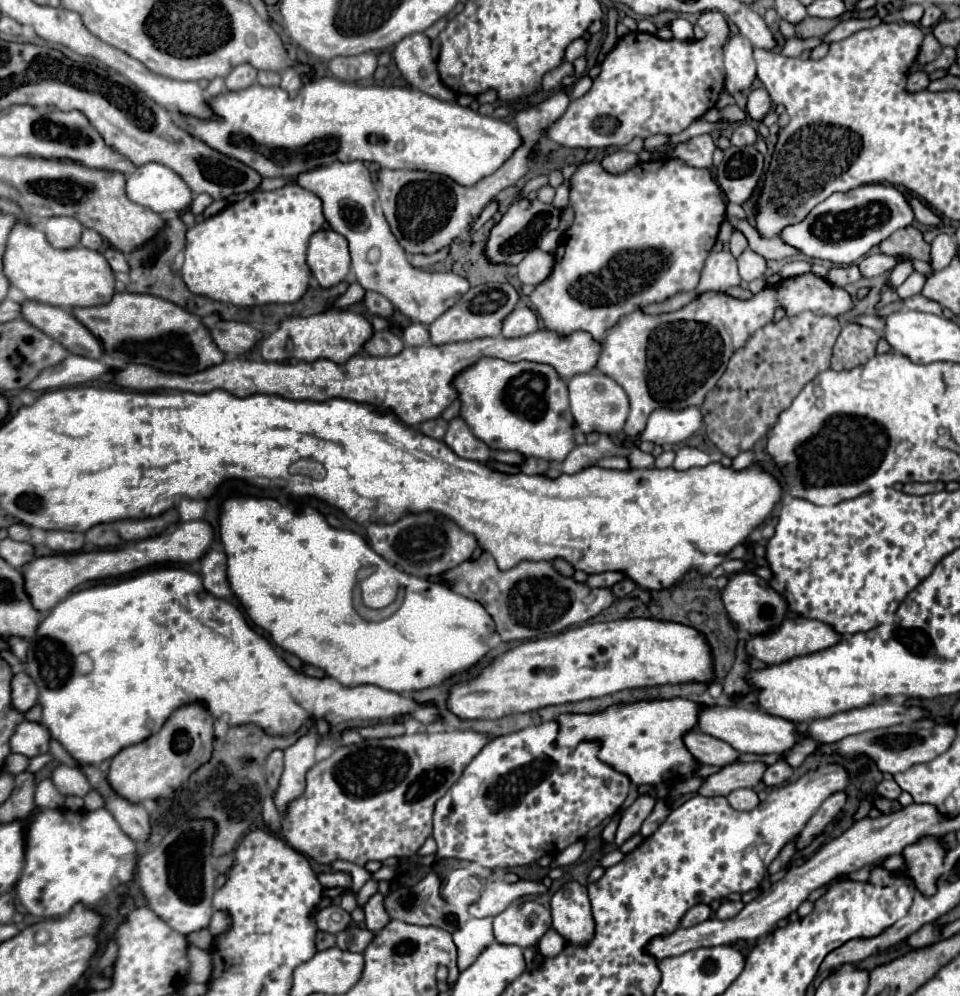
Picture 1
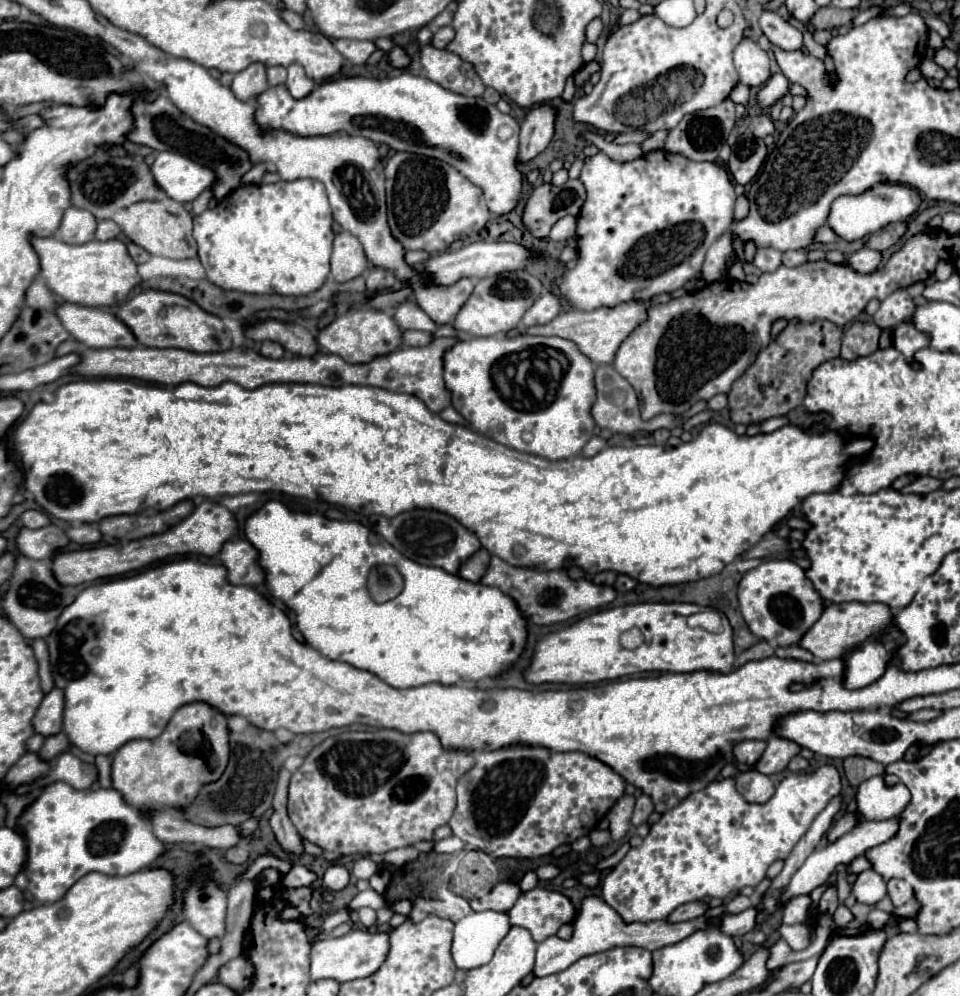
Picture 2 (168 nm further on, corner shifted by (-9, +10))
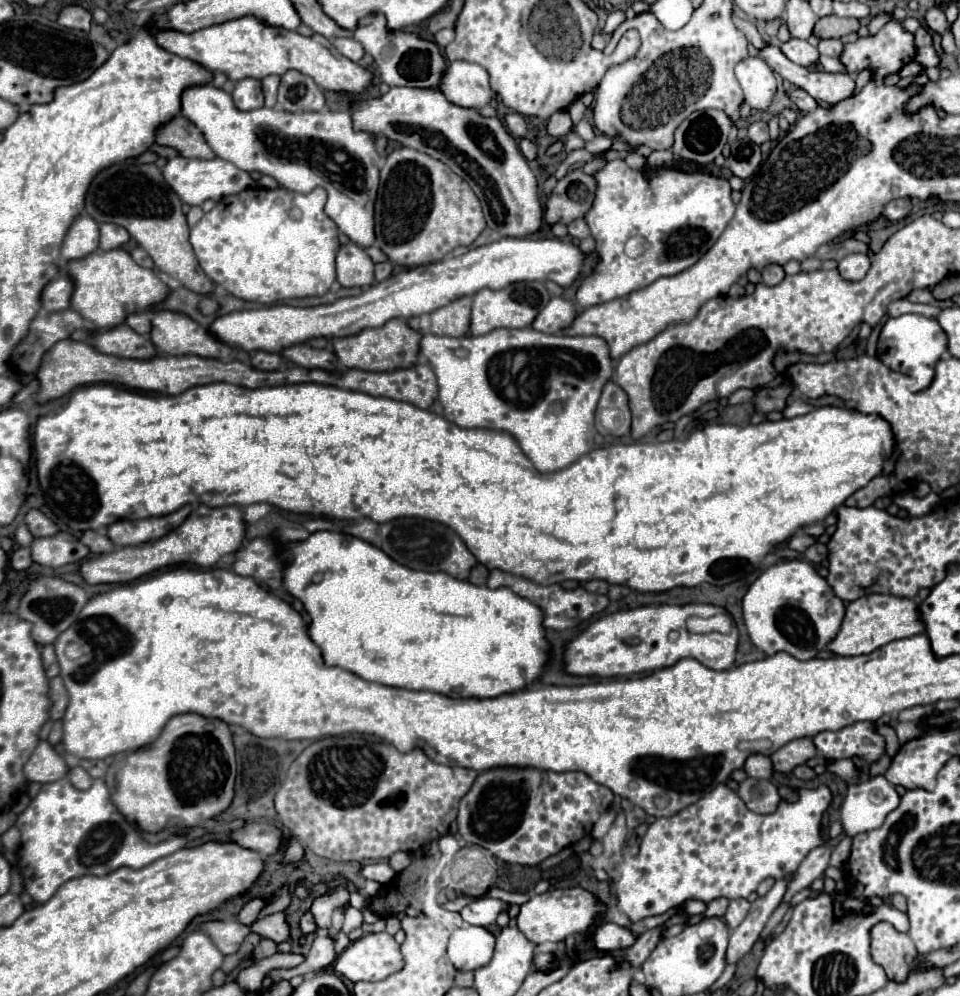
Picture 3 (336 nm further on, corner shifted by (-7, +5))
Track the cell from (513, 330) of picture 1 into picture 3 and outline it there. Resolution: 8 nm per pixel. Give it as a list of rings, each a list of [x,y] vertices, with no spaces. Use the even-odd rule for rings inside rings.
[[[551,298],[549,304],[537,314],[531,328],[543,334],[557,334],[559,330],[567,328],[575,316],[577,316],[575,306],[569,300]]]

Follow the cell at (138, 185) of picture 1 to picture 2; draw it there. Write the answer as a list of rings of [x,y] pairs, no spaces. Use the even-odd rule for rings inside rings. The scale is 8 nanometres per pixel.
[[[163,151],[157,155],[151,165],[151,173],[157,185],[175,201],[187,203],[197,199],[205,189],[213,189],[217,175],[213,169],[207,169],[181,153]]]

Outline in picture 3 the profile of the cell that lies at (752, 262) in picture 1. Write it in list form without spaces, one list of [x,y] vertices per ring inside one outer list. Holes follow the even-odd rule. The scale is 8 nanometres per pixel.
[[[769,264],[769,266],[765,266],[761,274],[763,274],[763,282],[765,282],[767,286],[775,286],[775,284],[779,284],[779,282],[785,278],[785,272],[783,272],[783,268],[781,268],[779,264]]]

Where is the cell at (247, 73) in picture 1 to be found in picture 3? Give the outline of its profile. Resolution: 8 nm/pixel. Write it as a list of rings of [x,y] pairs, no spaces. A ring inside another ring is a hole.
[[[243,78],[235,84],[233,90],[233,102],[239,110],[255,110],[263,106],[263,90],[261,82],[255,78]]]

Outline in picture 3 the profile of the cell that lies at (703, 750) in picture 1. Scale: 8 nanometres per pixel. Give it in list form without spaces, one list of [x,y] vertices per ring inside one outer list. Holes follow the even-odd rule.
[[[751,754],[747,758],[743,770],[747,772],[747,776],[753,776],[753,778],[769,778],[773,774],[771,758],[763,756],[763,754]]]

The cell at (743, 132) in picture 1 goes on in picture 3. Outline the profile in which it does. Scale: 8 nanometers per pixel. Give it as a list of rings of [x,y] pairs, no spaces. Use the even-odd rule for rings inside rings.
[[[753,122],[749,126],[749,138],[755,142],[755,144],[763,144],[769,140],[769,126],[765,122]]]

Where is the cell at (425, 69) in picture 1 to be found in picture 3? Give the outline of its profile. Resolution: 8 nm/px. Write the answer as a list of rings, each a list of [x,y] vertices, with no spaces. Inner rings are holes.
[[[449,62],[445,74],[441,76],[439,90],[445,98],[463,108],[483,108],[491,100],[489,74],[479,64],[471,62]]]

